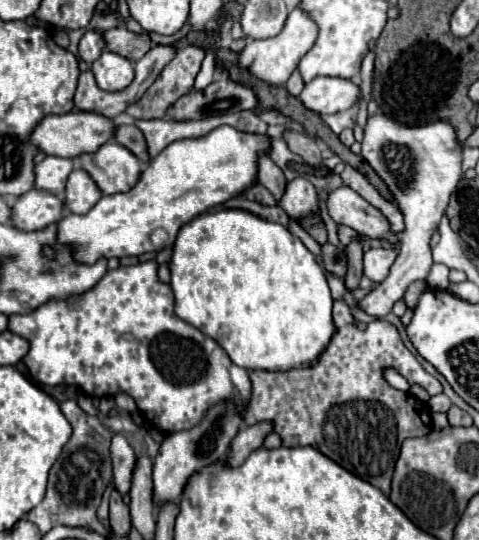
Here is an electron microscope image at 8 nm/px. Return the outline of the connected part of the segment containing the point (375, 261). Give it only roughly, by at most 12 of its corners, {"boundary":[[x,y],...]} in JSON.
{"boundary":[[370,248],[364,254],[364,276],[382,282],[396,250]]}

